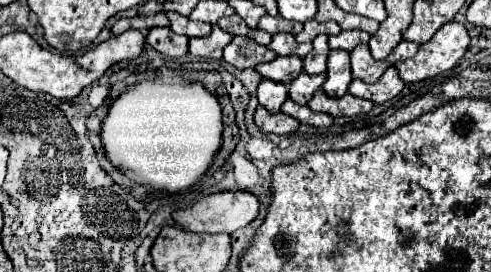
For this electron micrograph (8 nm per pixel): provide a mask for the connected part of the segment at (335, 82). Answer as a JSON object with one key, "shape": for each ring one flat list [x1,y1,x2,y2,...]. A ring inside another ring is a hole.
{"shape":[[333,49,329,53,329,69,327,69,327,81,323,83,323,91,329,97,343,97,347,93,351,79,353,77,351,77,349,53]]}

